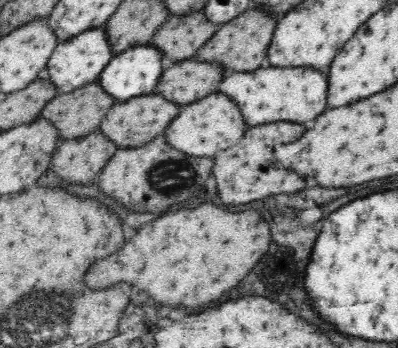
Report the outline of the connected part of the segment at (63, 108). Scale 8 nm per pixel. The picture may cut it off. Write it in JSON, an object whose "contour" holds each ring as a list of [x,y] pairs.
{"contour":[[[96,81],[72,92],[59,92],[50,102],[46,103],[41,116],[55,125],[61,140],[74,139],[95,132],[115,102],[116,98],[108,94],[99,81]]]}

